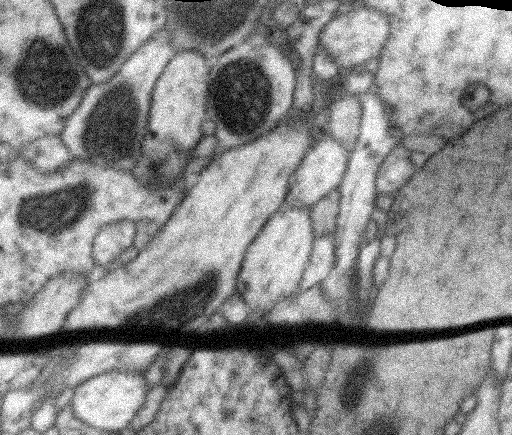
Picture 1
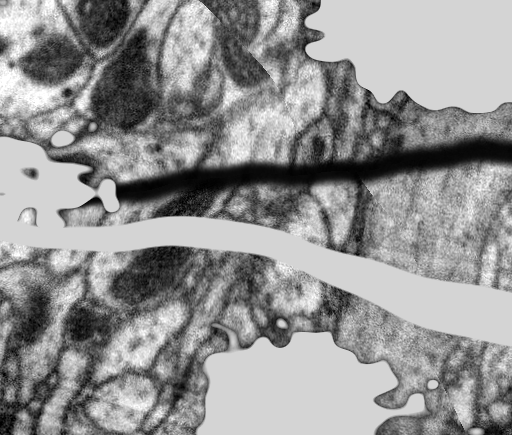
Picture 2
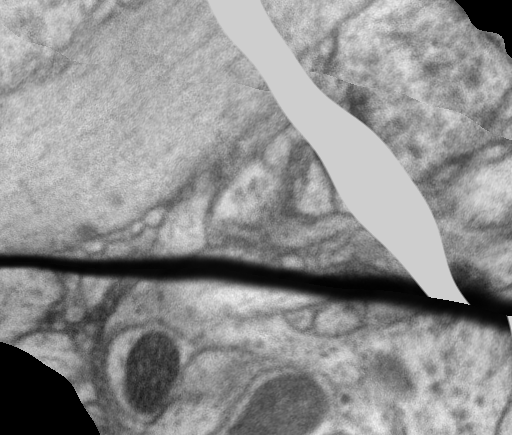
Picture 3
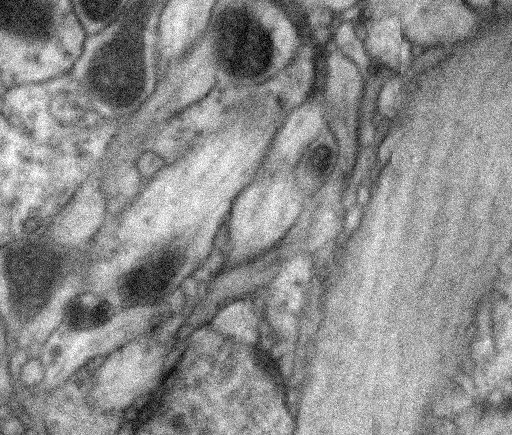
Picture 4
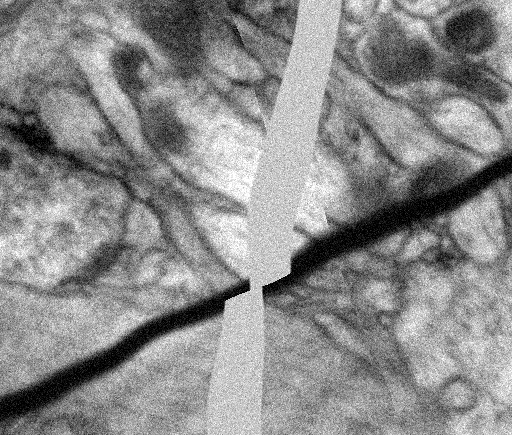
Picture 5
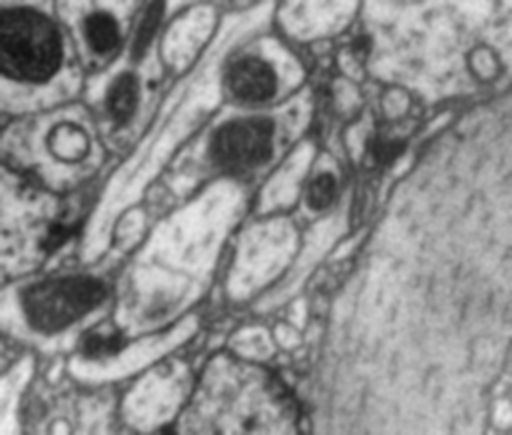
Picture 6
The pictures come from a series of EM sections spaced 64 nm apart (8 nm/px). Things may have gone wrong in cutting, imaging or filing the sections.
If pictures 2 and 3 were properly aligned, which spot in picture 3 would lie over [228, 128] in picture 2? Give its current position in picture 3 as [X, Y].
[208, 326]

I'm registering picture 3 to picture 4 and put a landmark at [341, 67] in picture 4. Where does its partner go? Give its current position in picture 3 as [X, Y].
[94, 289]

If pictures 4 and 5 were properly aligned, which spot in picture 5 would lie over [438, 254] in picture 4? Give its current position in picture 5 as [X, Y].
[148, 382]

